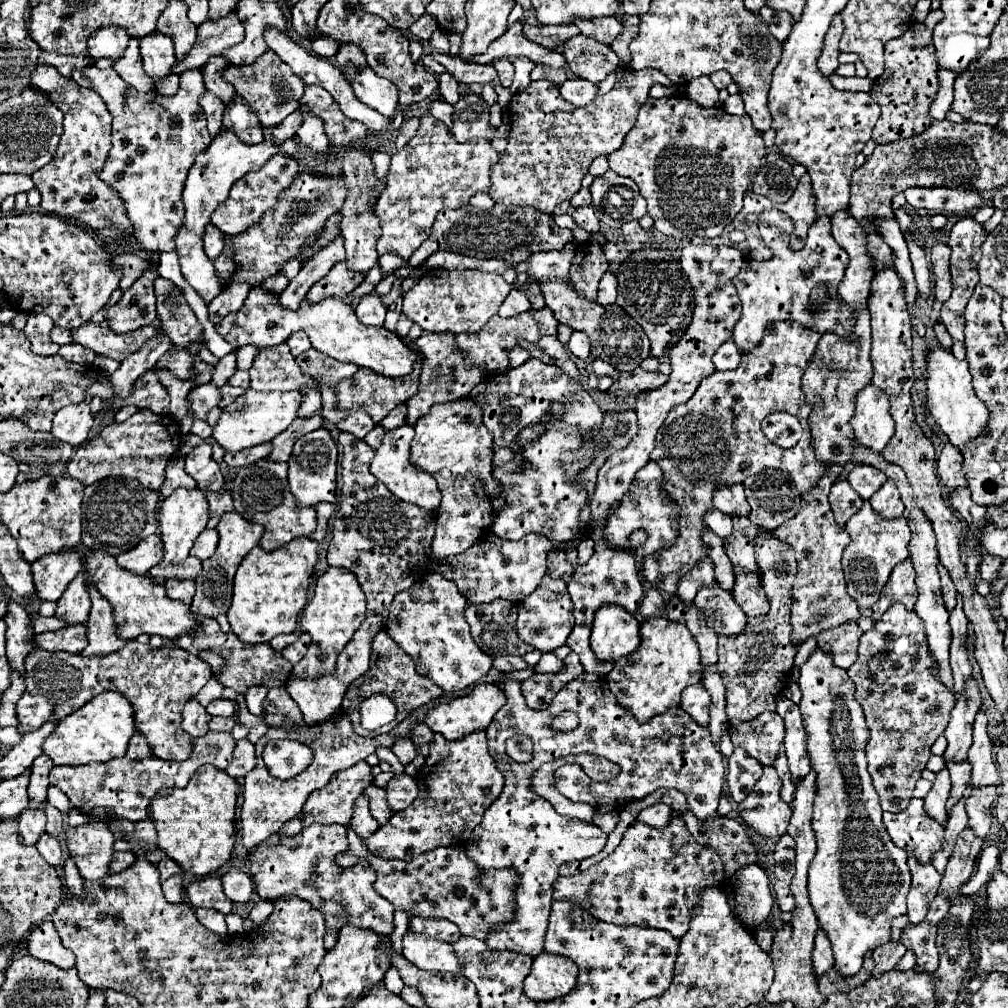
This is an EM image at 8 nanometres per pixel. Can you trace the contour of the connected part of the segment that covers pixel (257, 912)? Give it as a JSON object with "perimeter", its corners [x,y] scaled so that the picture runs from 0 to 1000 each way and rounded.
{"perimeter":[[[258,892],[256,896],[252,896],[252,900],[248,904],[248,912],[254,918],[258,918],[258,916],[262,916],[268,910],[270,904],[272,904],[272,894],[270,892]]]}

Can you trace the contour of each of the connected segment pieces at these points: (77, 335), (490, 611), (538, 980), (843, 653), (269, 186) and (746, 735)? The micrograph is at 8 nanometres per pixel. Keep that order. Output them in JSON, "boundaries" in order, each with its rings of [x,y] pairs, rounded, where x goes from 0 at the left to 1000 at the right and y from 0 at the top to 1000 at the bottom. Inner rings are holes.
{"boundaries":[[[[85,320],[71,328],[73,340],[79,340],[87,346],[91,346],[95,352],[109,354],[113,358],[123,358],[137,346],[141,346],[151,334],[157,334],[159,328],[153,322],[145,322],[141,326],[135,326],[131,330],[113,330],[105,322]]],[[[502,594],[464,598],[462,616],[468,624],[468,634],[482,650],[520,650],[530,644],[512,628],[512,602],[510,596]]],[[[536,945],[530,949],[528,963],[520,973],[520,985],[530,993],[548,993],[565,985],[571,977],[573,959],[558,947]]],[[[841,616],[827,624],[815,626],[812,630],[812,642],[823,646],[831,662],[841,664],[851,654],[853,632],[855,632],[855,624],[847,616]]],[[[274,152],[272,156],[268,156],[268,160],[262,164],[262,168],[258,168],[256,172],[246,172],[244,176],[240,176],[240,180],[232,182],[232,188],[228,188],[228,195],[224,197],[224,203],[218,203],[212,209],[210,223],[214,223],[224,233],[238,233],[244,227],[252,225],[254,221],[260,219],[260,213],[266,207],[272,207],[278,191],[294,180],[296,172],[298,172],[296,162],[290,156]]],[[[760,705],[748,715],[724,721],[722,727],[728,741],[736,741],[744,751],[752,753],[756,759],[766,759],[778,731],[778,719],[772,707]]]]}

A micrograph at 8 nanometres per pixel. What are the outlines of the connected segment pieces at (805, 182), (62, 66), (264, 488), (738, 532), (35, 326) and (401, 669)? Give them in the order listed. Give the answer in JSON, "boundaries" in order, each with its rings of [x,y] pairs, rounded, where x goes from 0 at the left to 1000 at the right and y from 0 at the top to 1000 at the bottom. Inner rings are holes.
{"boundaries":[[[[796,178],[788,189],[788,193],[774,203],[764,201],[764,205],[770,205],[774,209],[778,209],[786,221],[788,221],[788,229],[784,233],[784,245],[786,247],[796,247],[798,245],[798,237],[800,237],[800,229],[802,225],[810,219],[810,211],[808,211],[808,193],[806,193],[806,184],[804,178]]],[[[42,52],[40,60],[55,66],[58,71],[64,76],[70,76],[73,69],[81,69],[83,66],[91,64],[84,55],[63,55],[59,53]]],[[[258,455],[252,461],[236,465],[236,471],[230,477],[230,493],[234,507],[252,519],[260,519],[264,523],[262,533],[258,535],[260,545],[272,547],[282,543],[292,533],[304,533],[313,525],[313,505],[312,503],[296,503],[292,491],[286,483],[286,459]]],[[[728,513],[726,519],[728,519],[726,535],[718,541],[724,557],[728,559],[730,566],[742,566],[752,570],[752,561],[746,545],[746,535],[752,529],[752,523],[742,513]]],[[[30,313],[24,330],[32,340],[32,348],[38,352],[56,352],[60,342],[56,342],[50,336],[50,328],[52,328],[52,318],[46,313]]],[[[377,626],[377,628],[373,628],[371,634],[369,634],[367,664],[365,664],[365,668],[361,668],[359,672],[355,672],[355,674],[345,682],[345,686],[343,686],[343,689],[341,689],[339,703],[349,709],[349,707],[355,705],[355,699],[359,697],[359,693],[365,693],[367,689],[373,689],[373,688],[385,689],[385,691],[393,697],[393,703],[395,703],[395,707],[393,707],[393,717],[397,717],[397,715],[405,709],[405,705],[411,705],[411,703],[415,703],[415,701],[419,701],[419,699],[429,697],[429,695],[435,693],[440,686],[435,684],[435,680],[431,680],[431,676],[427,676],[425,672],[417,670],[417,668],[413,666],[413,662],[411,662],[411,656],[409,656],[403,648],[395,646],[395,640],[385,632],[383,626]]]]}

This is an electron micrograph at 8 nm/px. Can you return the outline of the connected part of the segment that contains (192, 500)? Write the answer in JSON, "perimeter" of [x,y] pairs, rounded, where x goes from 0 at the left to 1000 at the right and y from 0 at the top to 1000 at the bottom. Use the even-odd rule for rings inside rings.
{"perimeter":[[[175,485],[167,495],[163,495],[159,507],[157,507],[157,519],[159,519],[159,533],[163,541],[163,557],[165,559],[181,559],[188,543],[192,541],[194,533],[204,525],[204,493],[200,493],[198,485],[185,487],[185,485]]]}

